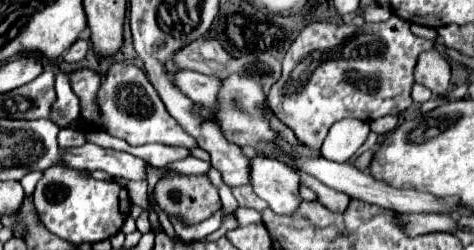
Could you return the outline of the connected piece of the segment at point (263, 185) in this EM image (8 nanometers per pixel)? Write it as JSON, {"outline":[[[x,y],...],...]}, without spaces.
{"outline":[[[253,158],[251,168],[253,168],[251,186],[255,194],[263,198],[275,214],[291,216],[301,204],[299,174],[279,160],[265,158]]]}

